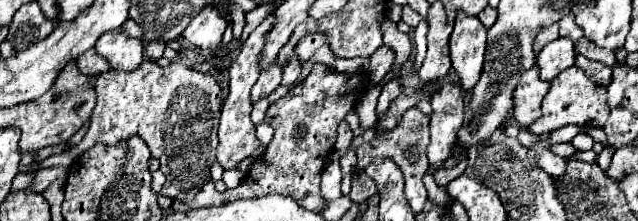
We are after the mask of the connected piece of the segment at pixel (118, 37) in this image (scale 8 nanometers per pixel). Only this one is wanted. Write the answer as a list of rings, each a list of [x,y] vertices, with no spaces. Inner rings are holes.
[[[121,29],[103,33],[95,43],[95,51],[109,59],[117,71],[133,71],[143,61],[143,43],[127,37]]]

